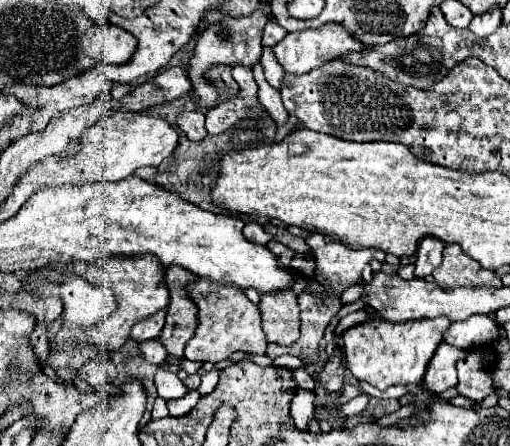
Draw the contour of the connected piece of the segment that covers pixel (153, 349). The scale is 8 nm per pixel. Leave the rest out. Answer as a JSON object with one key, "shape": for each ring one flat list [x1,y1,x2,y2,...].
{"shape":[[145,341,145,345,137,345,137,347,139,347,139,353,141,353,149,363,163,365,165,359,167,359,167,351,165,351,165,347,163,347,159,341]]}

